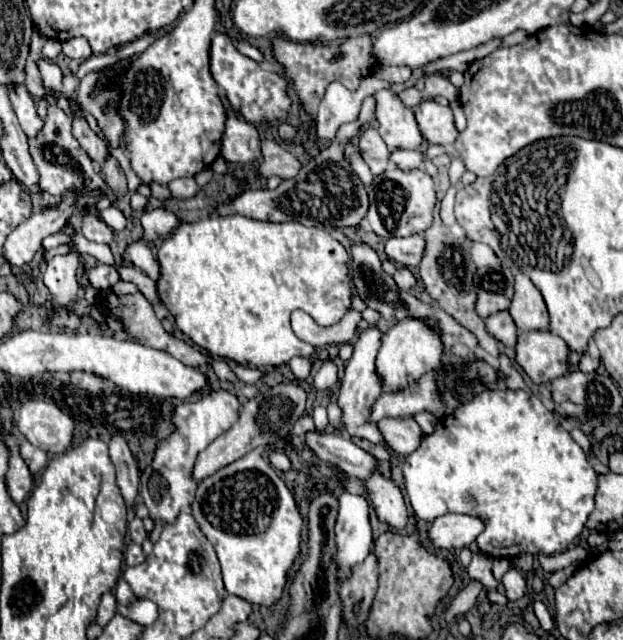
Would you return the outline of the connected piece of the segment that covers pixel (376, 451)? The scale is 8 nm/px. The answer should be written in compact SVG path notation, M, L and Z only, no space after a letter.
M352 438L352 442L354 442L354 444L358 444L358 446L362 446L362 448L364 448L364 450L368 450L368 452L372 452L376 458L382 458L382 460L388 460L388 458L390 458L388 448L386 448L386 446L382 446L382 444L370 444L370 442L362 440L362 438Z

